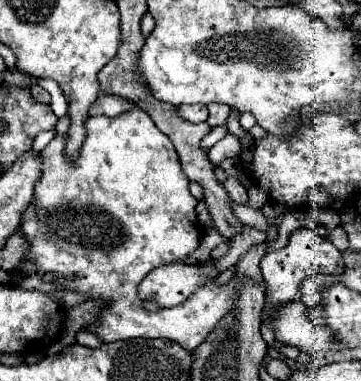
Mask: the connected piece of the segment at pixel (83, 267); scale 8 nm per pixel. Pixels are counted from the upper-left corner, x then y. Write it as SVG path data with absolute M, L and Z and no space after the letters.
M141 108L129 110L129 114L121 114L115 118L93 116L87 120L85 128L87 142L83 144L77 162L67 162L65 158L67 133L57 134L41 152L43 176L35 186L33 202L21 216L23 222L19 228L31 242L27 258L37 262L39 276L43 276L45 272L53 272L59 284L77 292L89 292L95 300L107 302L107 308L103 308L101 314L101 324L93 328L93 332L97 332L103 342L131 338L167 338L187 350L193 350L207 338L207 334L217 326L225 312L233 308L239 282L235 278L231 278L223 286L219 286L215 280L207 282L183 304L175 308L161 308L153 314L141 308L137 292L137 284L141 282L141 278L161 264L179 262L181 258L191 254L203 238L203 230L199 228L195 216L197 200L189 192L189 178L181 170L181 162L173 148L173 142L165 138L165 134Z

